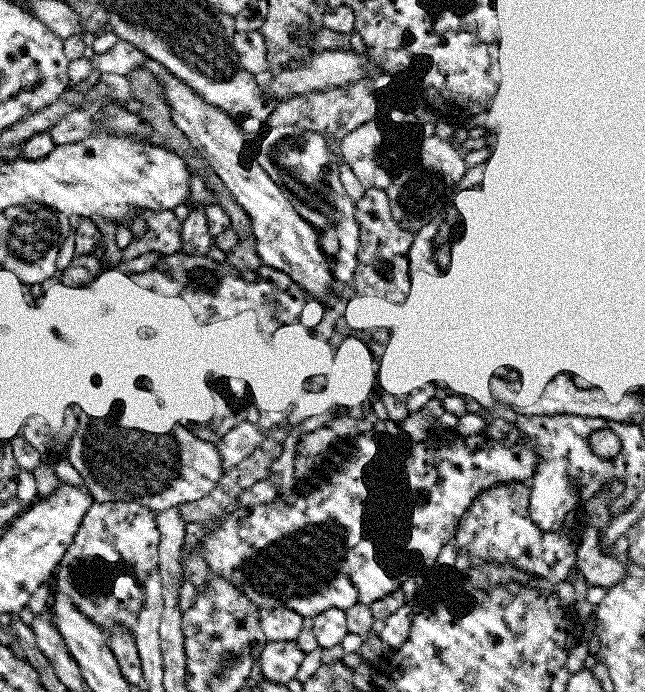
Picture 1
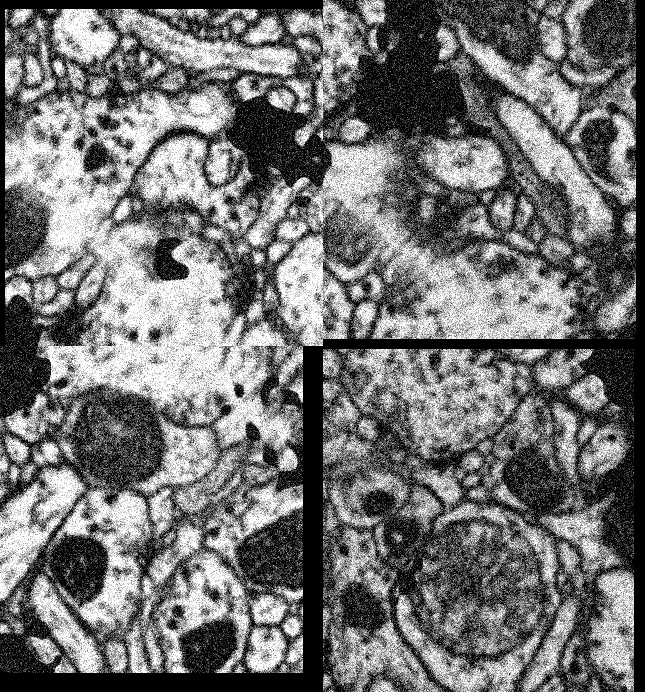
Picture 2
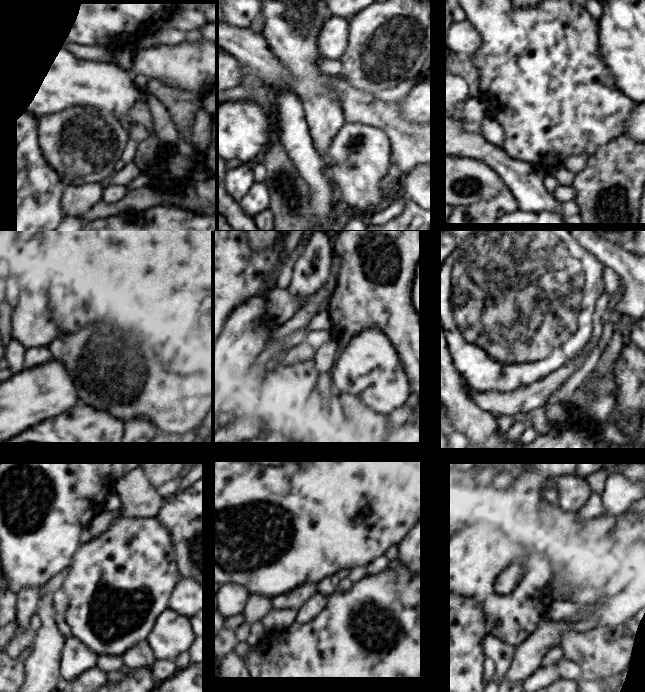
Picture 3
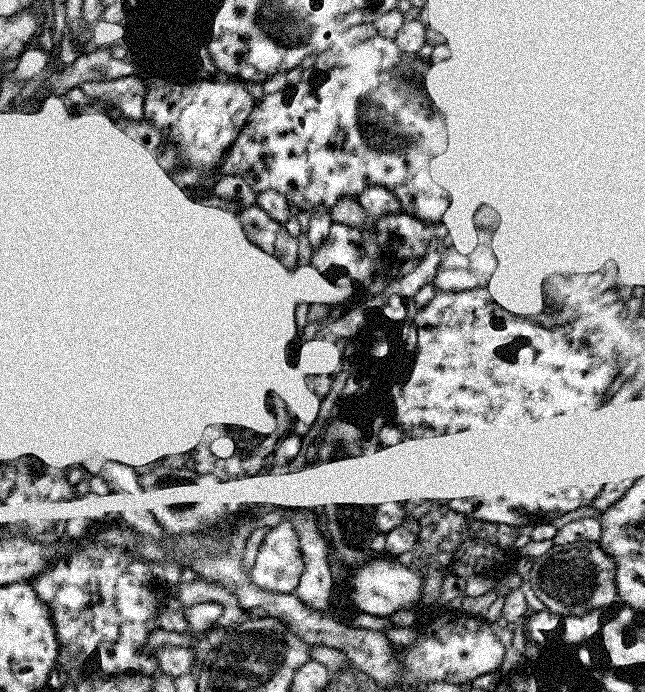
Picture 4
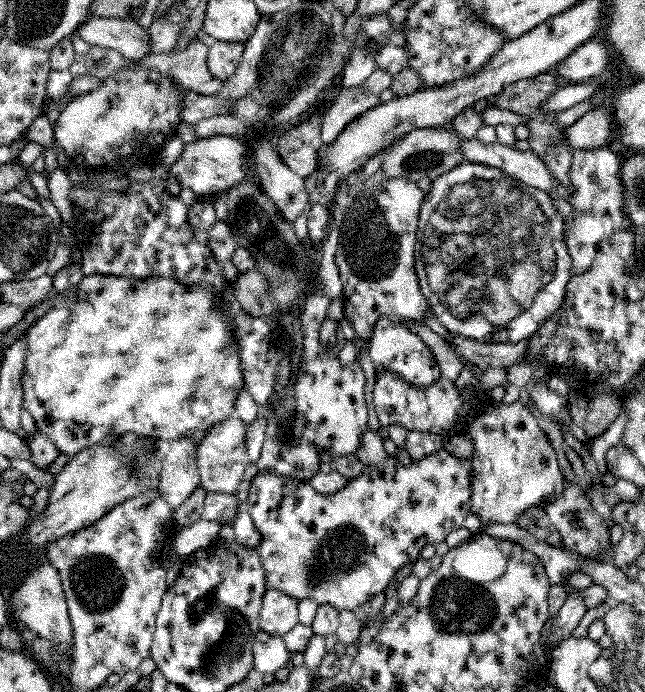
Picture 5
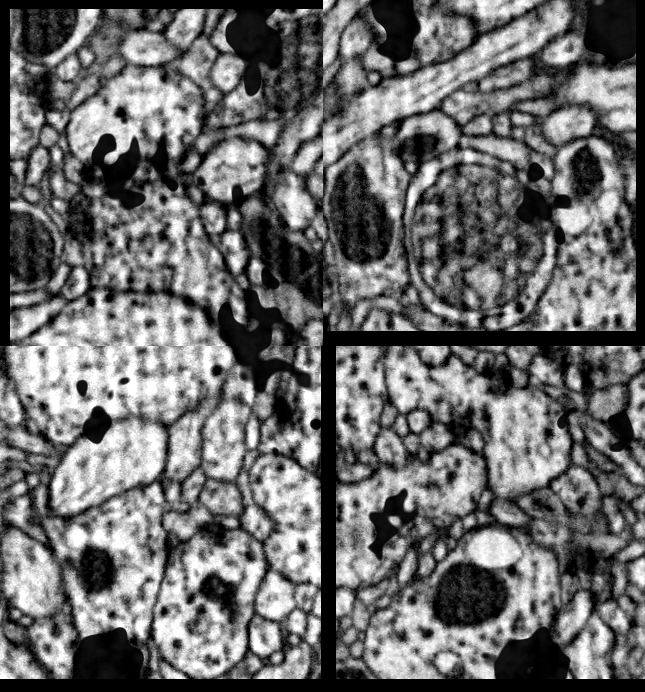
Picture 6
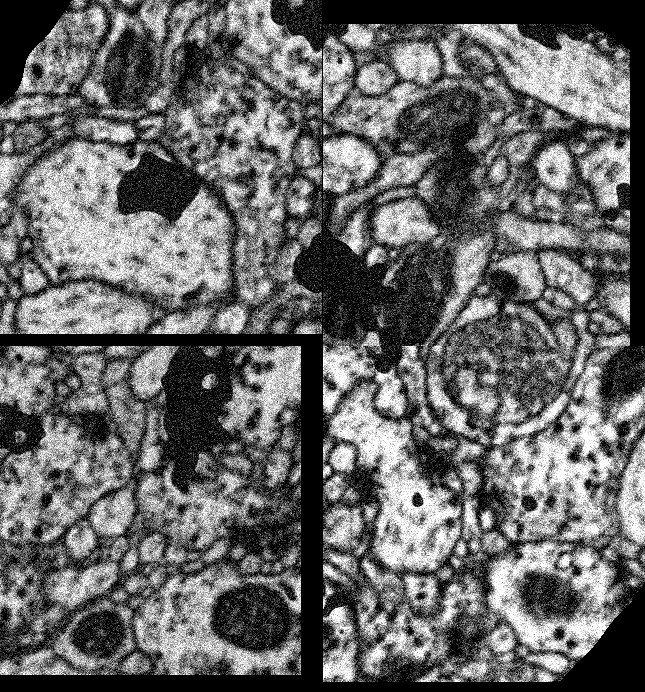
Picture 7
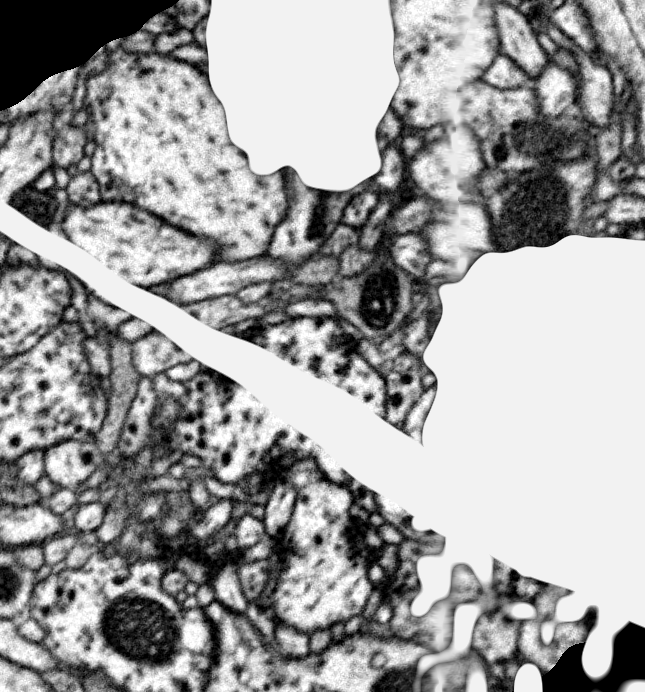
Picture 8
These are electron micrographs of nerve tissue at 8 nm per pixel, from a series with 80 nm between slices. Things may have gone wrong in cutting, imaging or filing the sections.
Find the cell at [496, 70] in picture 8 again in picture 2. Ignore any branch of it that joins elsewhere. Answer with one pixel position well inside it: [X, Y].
[552, 37]

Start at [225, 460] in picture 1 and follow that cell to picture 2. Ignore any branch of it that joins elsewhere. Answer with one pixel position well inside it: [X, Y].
[233, 426]

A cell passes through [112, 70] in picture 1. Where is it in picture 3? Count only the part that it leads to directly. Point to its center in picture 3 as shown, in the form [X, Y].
[240, 6]

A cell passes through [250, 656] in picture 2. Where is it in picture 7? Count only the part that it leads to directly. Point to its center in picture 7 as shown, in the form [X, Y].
[80, 540]

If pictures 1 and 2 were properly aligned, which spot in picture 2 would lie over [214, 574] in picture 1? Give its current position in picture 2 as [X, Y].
[201, 561]

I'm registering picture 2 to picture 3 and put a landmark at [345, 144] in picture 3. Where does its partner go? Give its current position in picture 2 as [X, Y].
[591, 137]

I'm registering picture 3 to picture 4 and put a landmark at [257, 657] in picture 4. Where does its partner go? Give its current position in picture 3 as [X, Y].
[379, 58]

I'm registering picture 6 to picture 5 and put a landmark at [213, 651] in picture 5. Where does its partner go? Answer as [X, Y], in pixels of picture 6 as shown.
[211, 638]

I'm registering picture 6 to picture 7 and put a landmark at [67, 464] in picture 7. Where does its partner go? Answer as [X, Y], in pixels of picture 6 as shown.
[207, 578]

